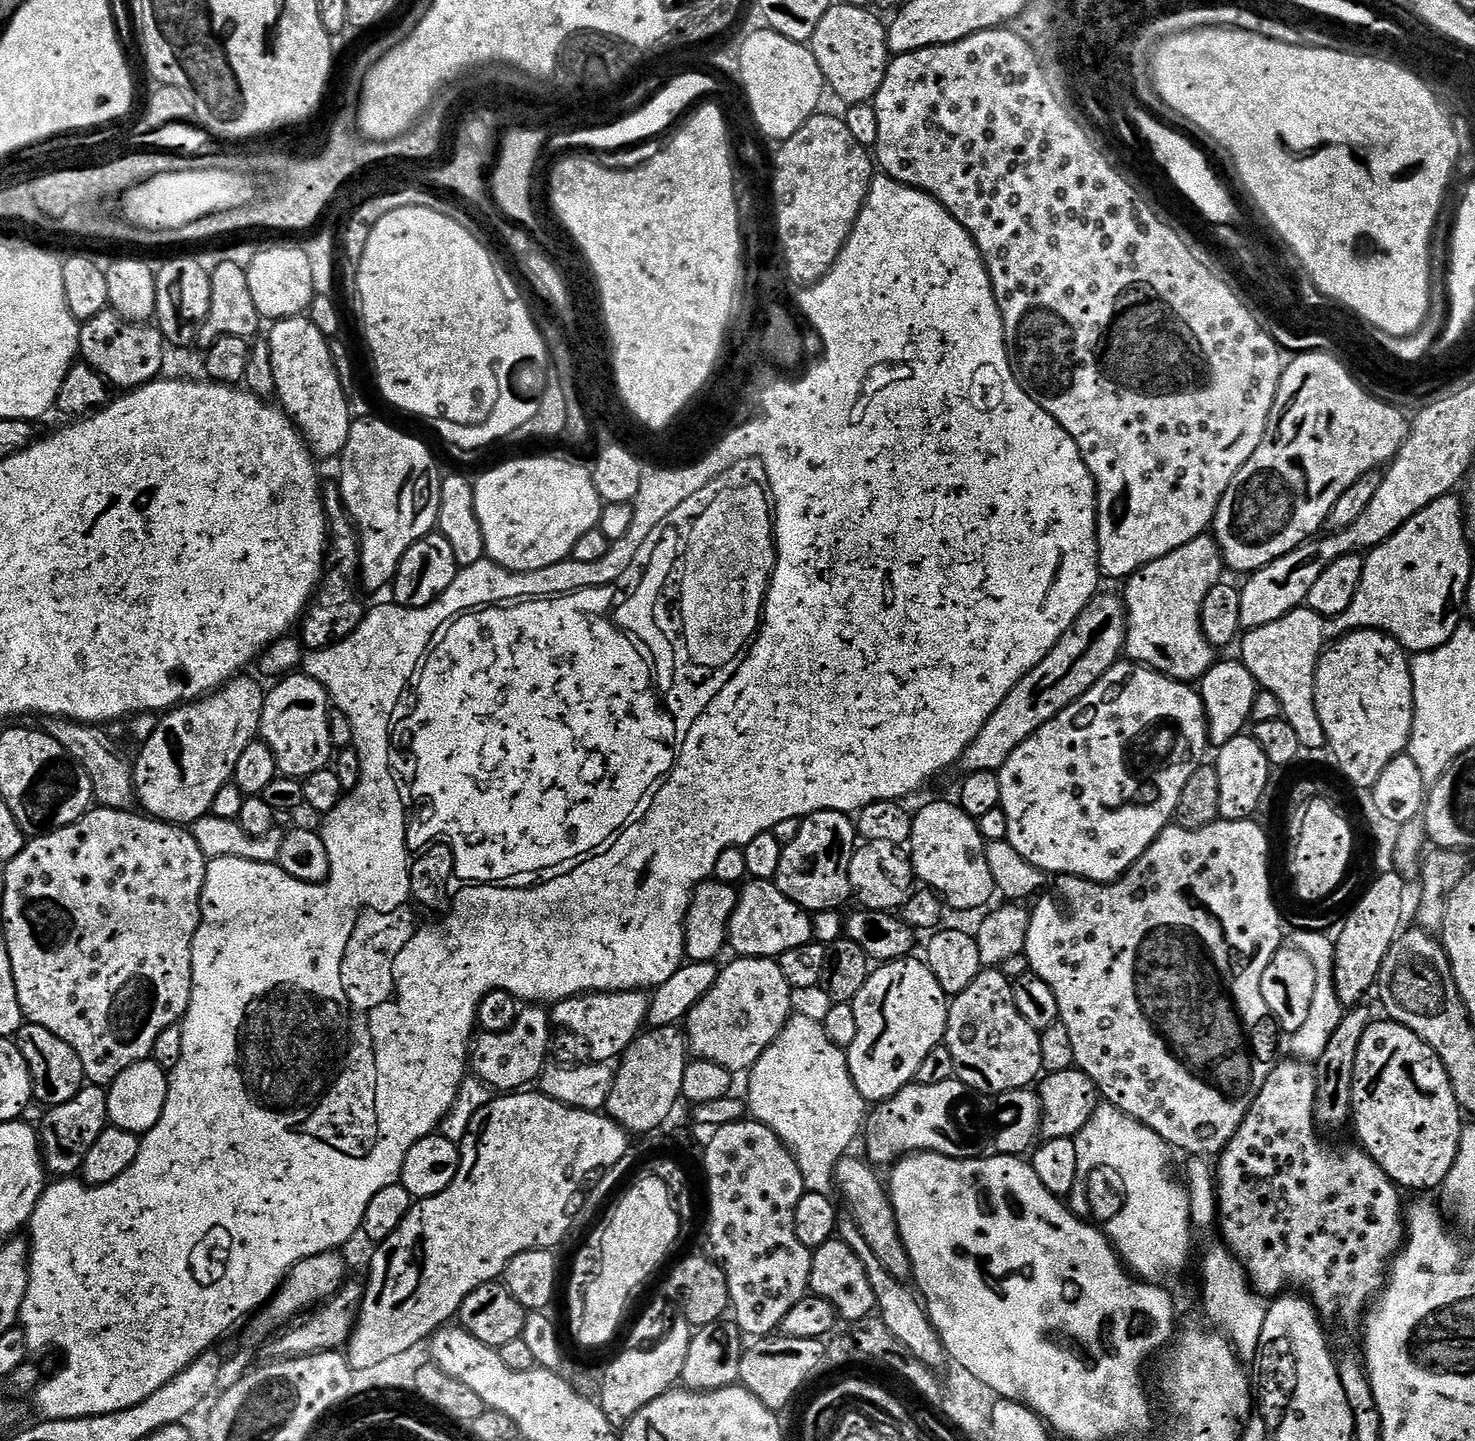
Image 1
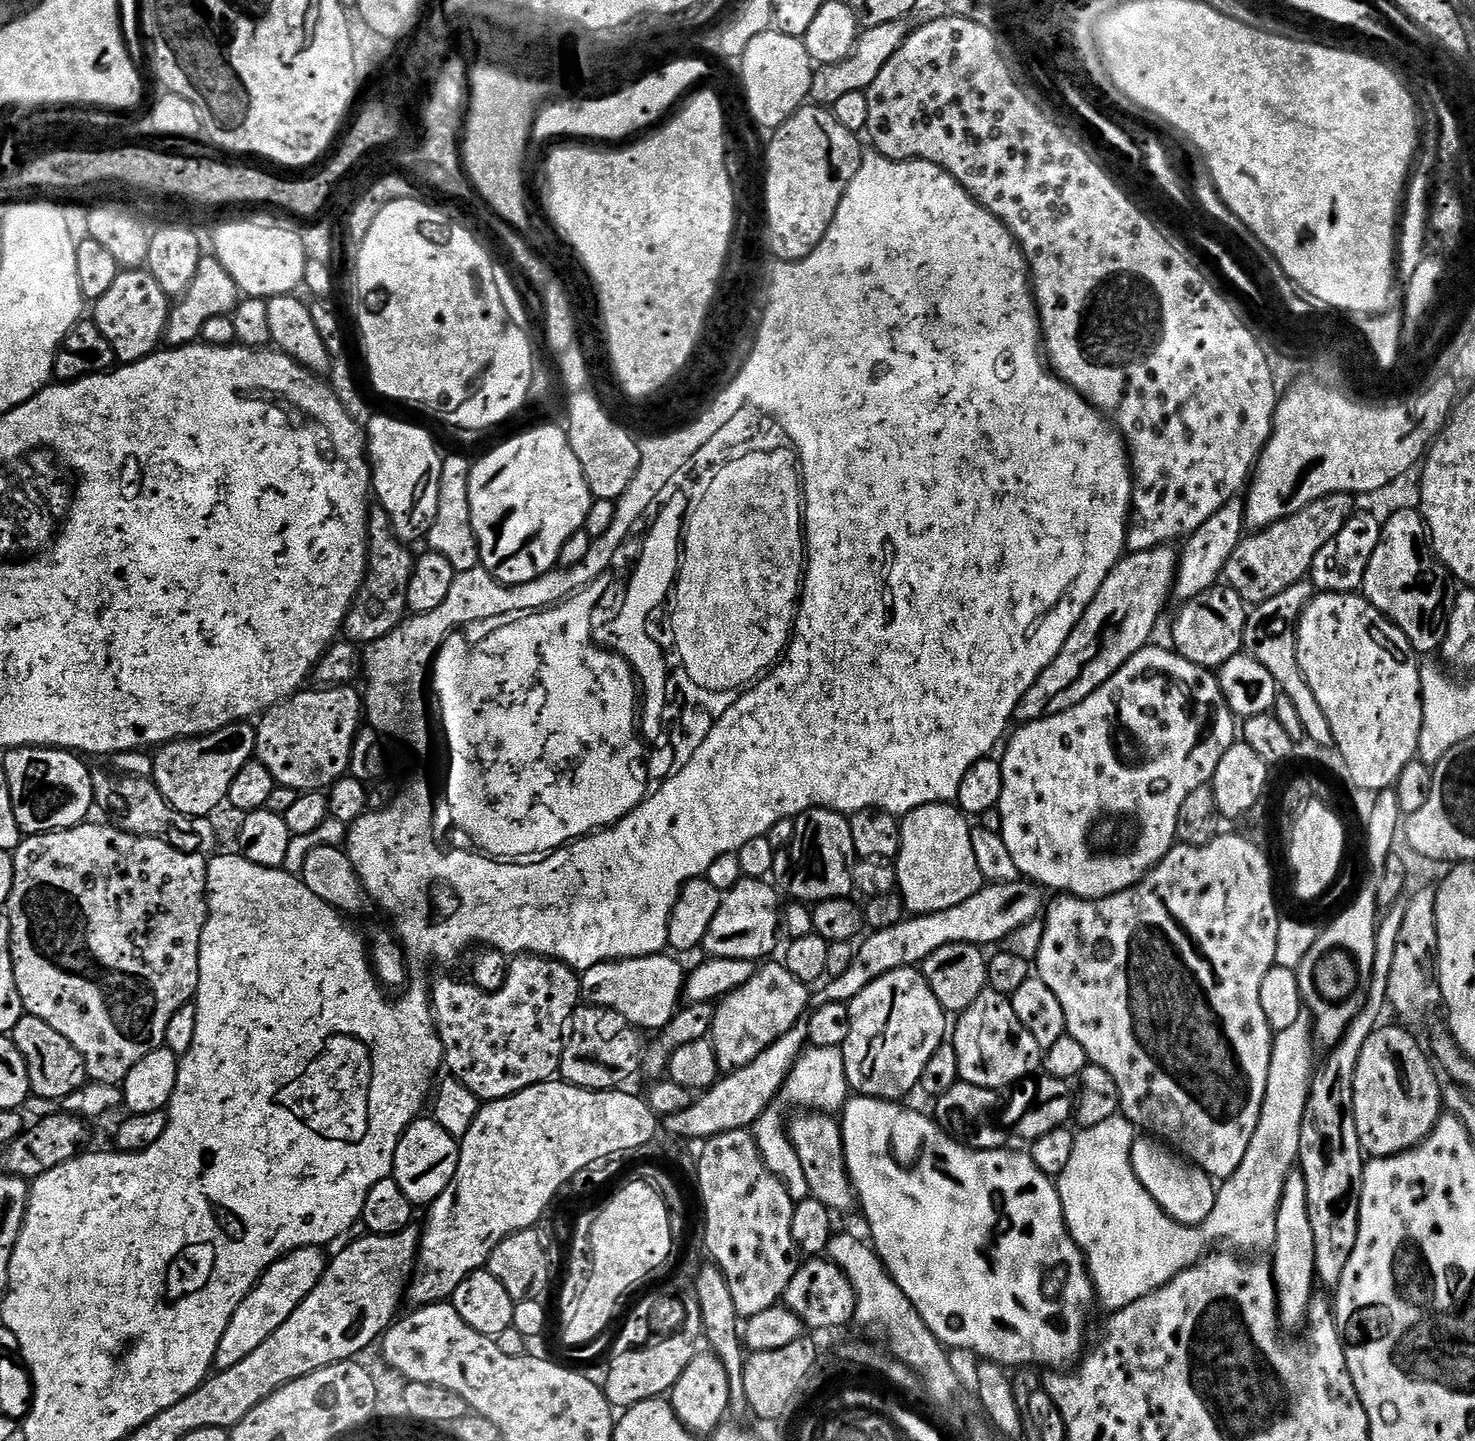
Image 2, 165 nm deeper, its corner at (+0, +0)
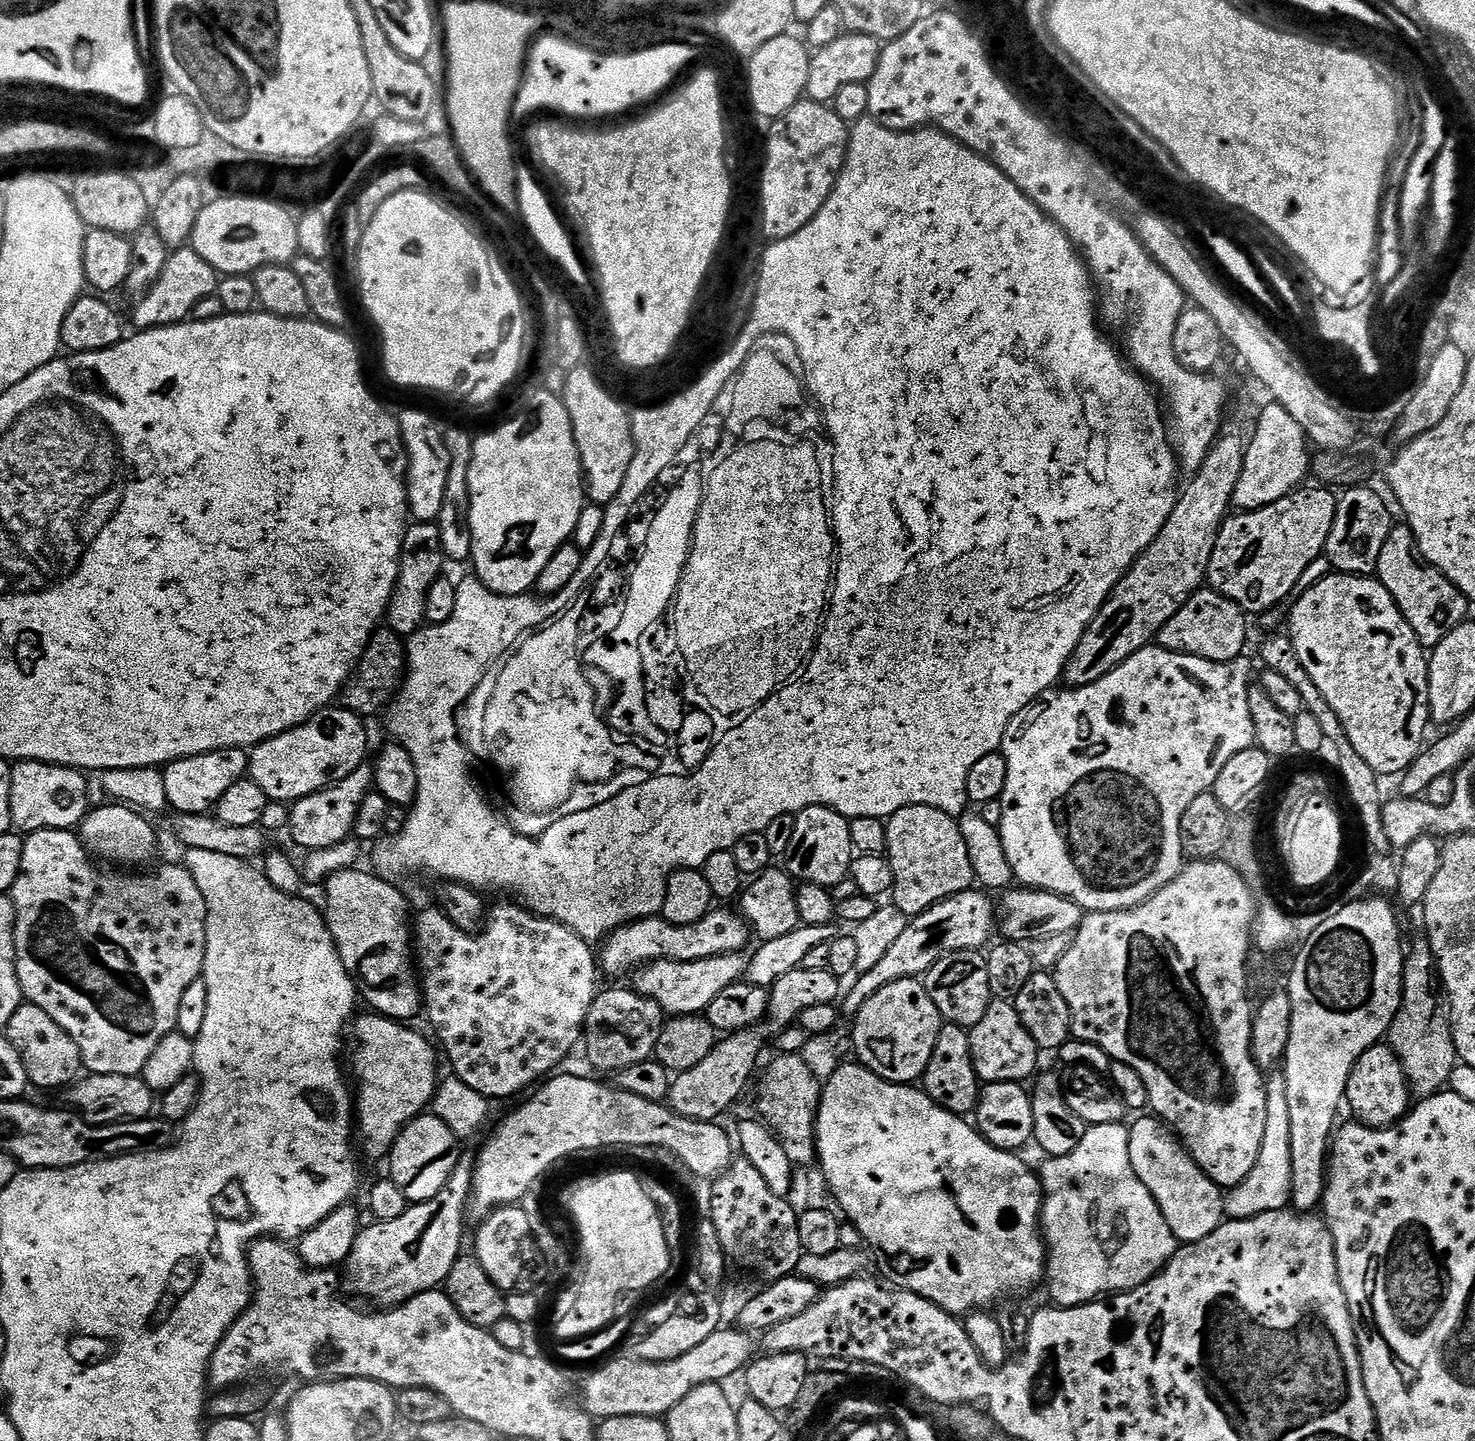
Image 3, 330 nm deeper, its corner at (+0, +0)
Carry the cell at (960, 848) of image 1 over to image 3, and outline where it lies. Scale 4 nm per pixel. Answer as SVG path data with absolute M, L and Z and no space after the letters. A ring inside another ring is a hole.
M906 806L887 817L888 847L886 857L893 868L891 903L909 918L922 914L940 900L949 900L954 894L967 892L973 887L976 875L970 866L970 854L962 839L960 821L951 812L943 812L934 806Z

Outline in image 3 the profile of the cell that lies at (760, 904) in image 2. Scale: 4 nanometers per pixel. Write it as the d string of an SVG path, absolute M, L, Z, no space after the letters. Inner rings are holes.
M720 906L708 912L698 922L690 926L678 926L672 924L660 916L648 916L644 920L635 920L633 924L623 924L618 930L614 930L605 938L598 948L598 968L601 973L608 976L624 976L640 967L642 964L651 964L653 960L677 960L678 962L694 962L711 956L721 956L726 952L744 952L747 949L750 929L744 917L739 911L732 912L728 906Z

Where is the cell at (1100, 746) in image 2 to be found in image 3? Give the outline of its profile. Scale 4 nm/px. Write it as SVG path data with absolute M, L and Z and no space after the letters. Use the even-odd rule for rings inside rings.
M1149 646L1126 658L1126 662L1110 670L1110 674L1098 678L1098 682L1090 682L1081 688L1064 686L1061 692L1043 692L1033 704L1026 706L1026 710L1018 710L1018 714L1010 718L1010 726L1006 726L1004 735L1002 751L1006 758L1006 786L999 799L1002 804L1000 837L1002 846L1006 846L1006 859L1010 862L1013 877L1025 888L1041 888L1062 894L1078 902L1085 913L1133 908L1162 890L1162 886L1179 874L1186 863L1180 837L1182 814L1186 814L1186 806L1190 806L1198 794L1211 792L1218 782L1218 774L1222 774L1222 766L1226 766L1234 754L1242 754L1242 750L1255 745L1254 718L1250 718L1248 701L1248 679L1251 676L1252 664L1248 658L1210 662L1206 658L1183 656L1181 652L1168 652L1159 646Z

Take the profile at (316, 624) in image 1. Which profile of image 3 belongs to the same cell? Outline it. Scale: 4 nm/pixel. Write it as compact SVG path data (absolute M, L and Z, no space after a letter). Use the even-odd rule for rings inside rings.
M412 522L404 530L404 550L400 554L400 573L394 586L394 594L388 603L387 627L402 637L410 637L425 627L426 594L439 576L445 575L446 557L442 550L442 538L434 522Z

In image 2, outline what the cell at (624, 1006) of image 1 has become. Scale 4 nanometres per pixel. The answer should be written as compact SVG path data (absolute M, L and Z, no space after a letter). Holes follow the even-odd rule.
M661 954L659 956L643 956L642 958L630 958L629 960L611 960L602 962L598 966L590 966L590 970L579 973L580 995L591 1007L609 1008L622 1018L626 1018L628 1024L641 1030L659 1030L665 1028L671 1022L682 1007L684 994L684 981L686 979L686 968L683 968L672 954Z

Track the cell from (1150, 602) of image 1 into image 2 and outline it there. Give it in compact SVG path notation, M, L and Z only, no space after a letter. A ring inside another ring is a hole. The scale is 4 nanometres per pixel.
M1237 498L1226 502L1218 514L1214 514L1198 529L1194 535L1183 541L1182 551L1179 553L1180 564L1176 568L1175 599L1183 602L1192 600L1198 594L1217 587L1218 581L1223 577L1224 567L1234 554L1246 535L1246 521L1244 519L1244 500Z

